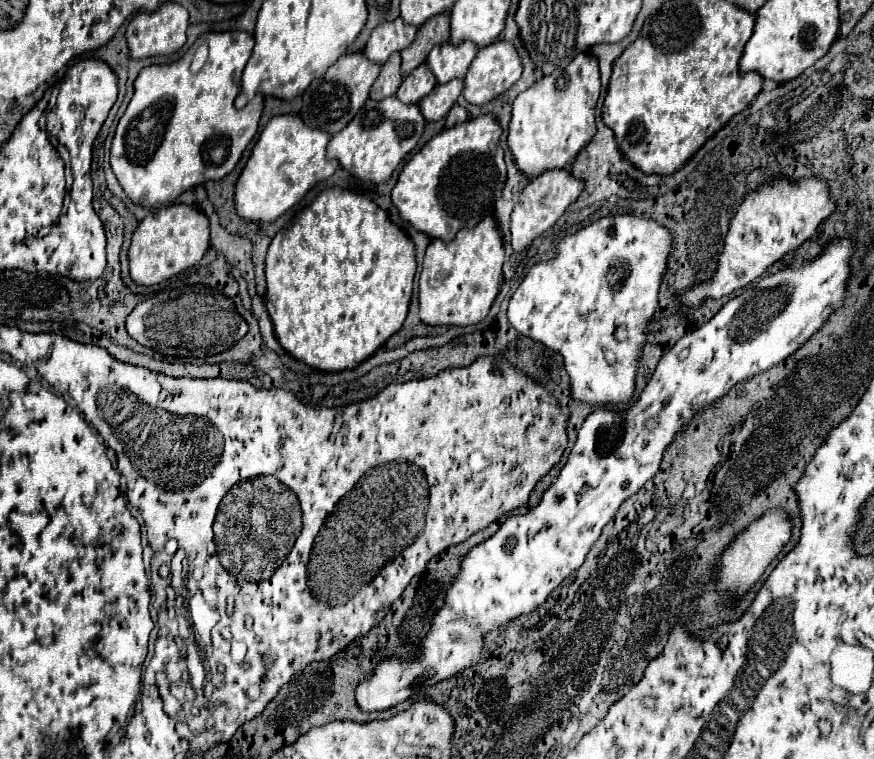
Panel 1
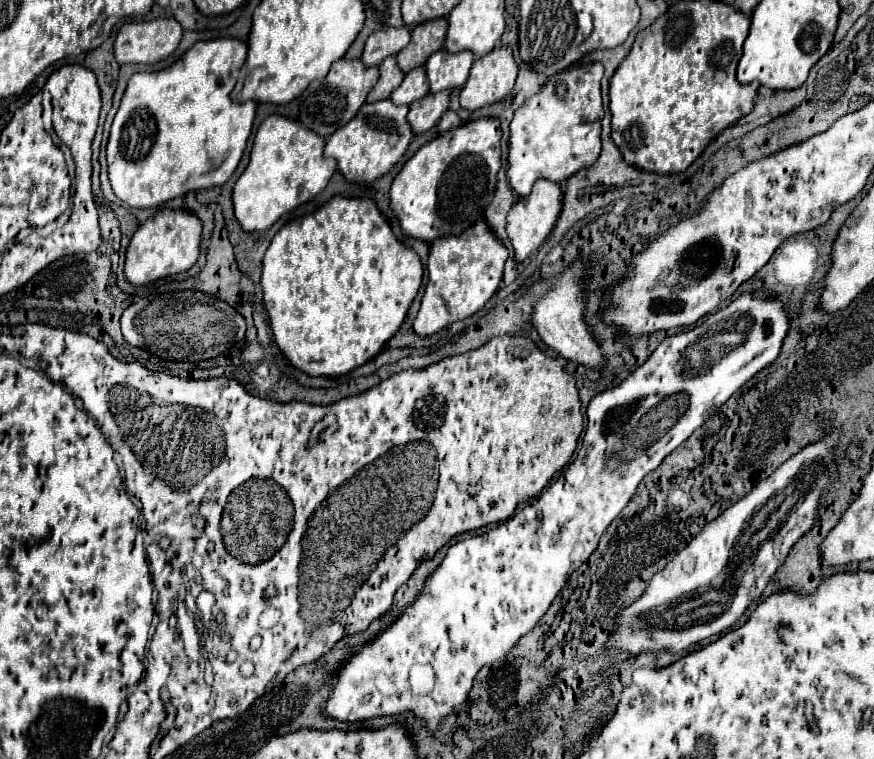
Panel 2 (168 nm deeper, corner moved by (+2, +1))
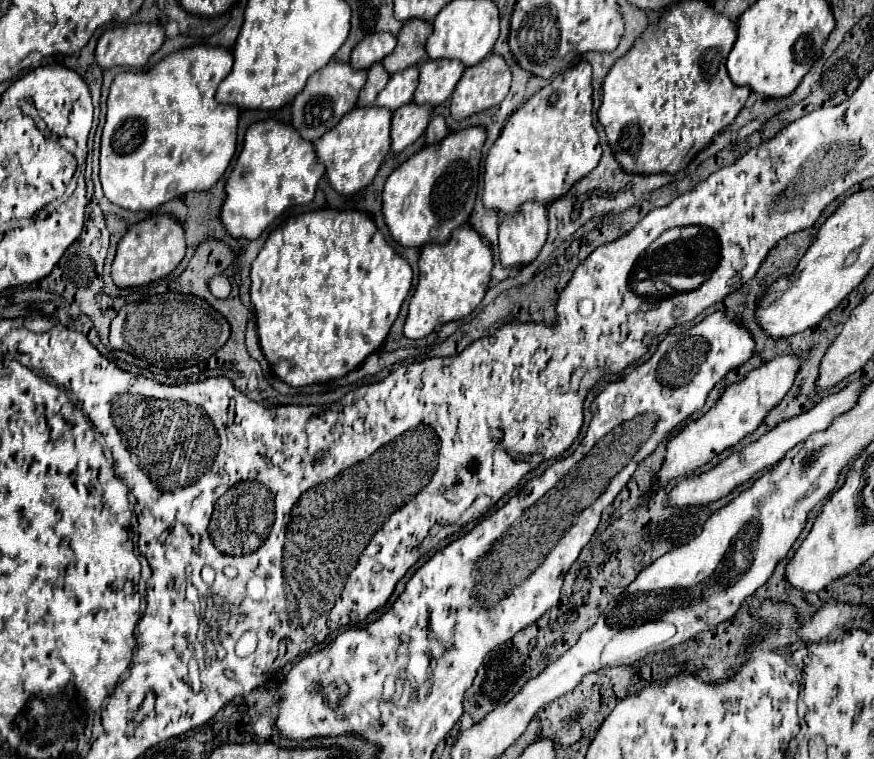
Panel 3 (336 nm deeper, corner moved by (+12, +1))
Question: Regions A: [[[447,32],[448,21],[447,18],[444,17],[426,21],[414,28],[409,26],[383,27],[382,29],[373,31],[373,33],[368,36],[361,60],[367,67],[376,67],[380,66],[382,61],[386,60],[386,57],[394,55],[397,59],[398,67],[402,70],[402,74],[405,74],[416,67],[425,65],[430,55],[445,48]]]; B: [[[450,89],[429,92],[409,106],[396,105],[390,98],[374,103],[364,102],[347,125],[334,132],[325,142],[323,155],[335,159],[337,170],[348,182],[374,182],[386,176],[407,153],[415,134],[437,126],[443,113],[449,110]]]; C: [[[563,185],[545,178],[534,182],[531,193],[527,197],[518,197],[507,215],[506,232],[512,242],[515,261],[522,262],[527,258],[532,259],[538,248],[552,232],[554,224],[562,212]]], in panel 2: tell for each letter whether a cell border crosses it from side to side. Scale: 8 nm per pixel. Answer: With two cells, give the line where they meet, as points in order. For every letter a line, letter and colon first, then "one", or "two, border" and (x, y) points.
A: two, border (411, 28), (409, 43), (394, 55)
B: two, border (409, 106), (408, 119), (414, 134)
C: one

